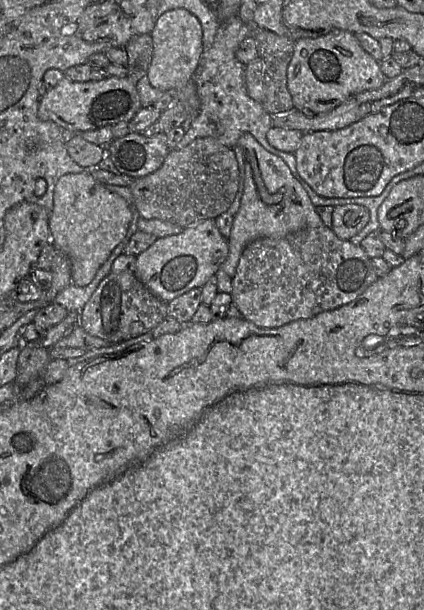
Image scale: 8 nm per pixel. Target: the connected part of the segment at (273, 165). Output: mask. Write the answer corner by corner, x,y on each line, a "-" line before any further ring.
250,133
242,134
236,145
241,148
243,154
244,191
228,238
229,253
219,269
231,278
236,273
243,250
254,240
282,238
304,228
324,225
308,194
280,157
269,153

